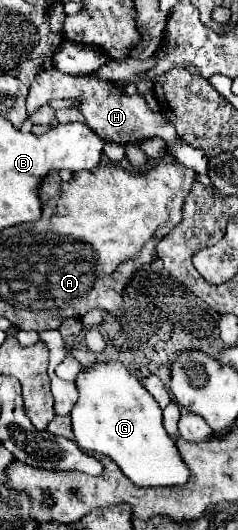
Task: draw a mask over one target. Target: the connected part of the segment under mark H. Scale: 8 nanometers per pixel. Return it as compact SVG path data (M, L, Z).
M57 67L47 69L41 73L29 87L27 95L27 113L35 113L41 105L49 103L51 99L71 99L71 101L81 101L79 111L85 117L85 123L105 141L119 143L119 145L129 145L129 143L141 143L149 137L161 137L171 151L175 153L175 159L183 163L185 167L193 169L199 175L207 173L207 155L199 149L193 149L189 145L183 145L175 133L175 127L165 121L161 113L153 113L147 109L147 103L141 95L127 95L123 89L117 89L115 83L99 79L97 75L67 75L61 73Z

